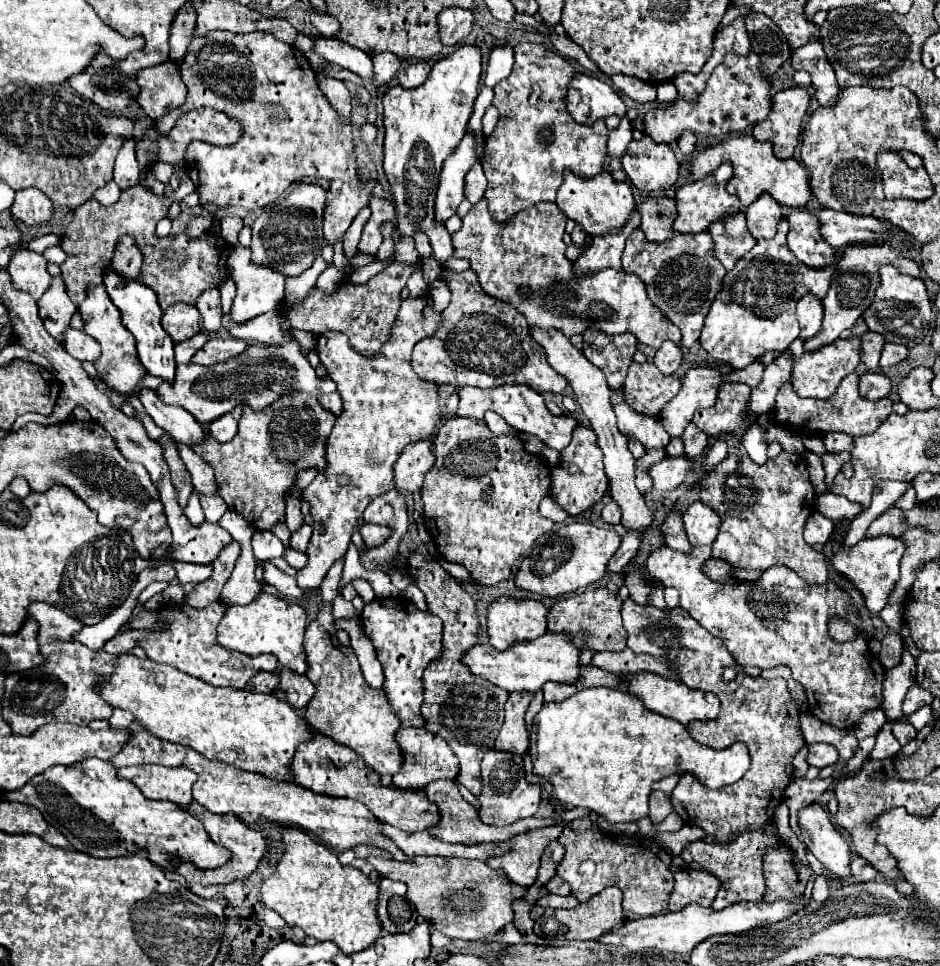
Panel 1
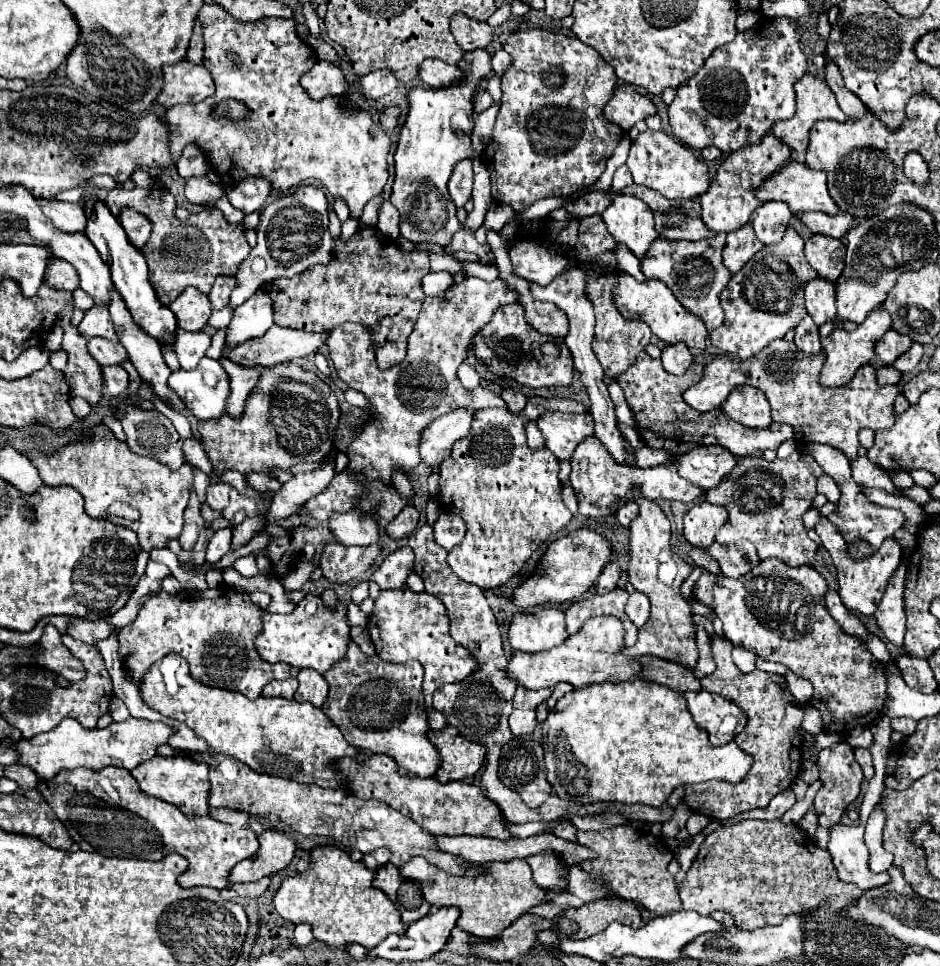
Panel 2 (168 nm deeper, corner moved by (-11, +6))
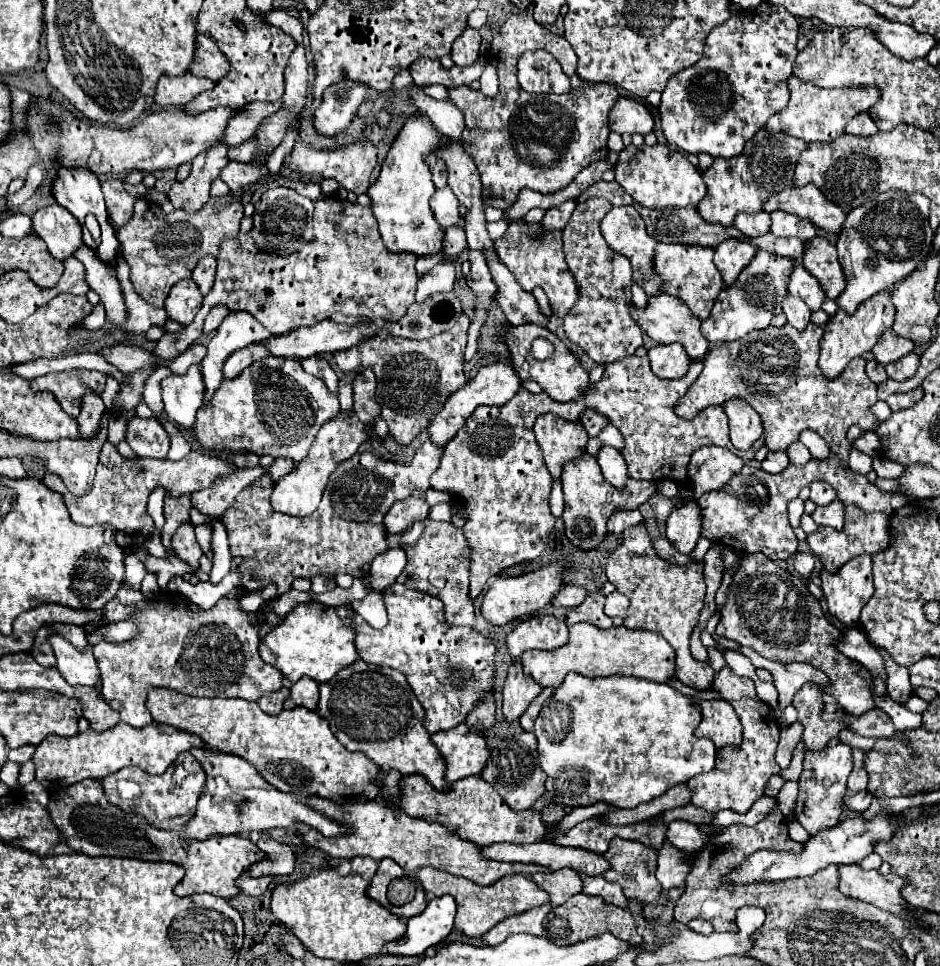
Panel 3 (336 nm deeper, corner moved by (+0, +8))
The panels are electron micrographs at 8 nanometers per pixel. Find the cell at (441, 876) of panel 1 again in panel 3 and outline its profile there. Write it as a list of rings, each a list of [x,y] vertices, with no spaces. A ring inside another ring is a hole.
[[[432,867],[418,869],[416,877],[418,877],[422,889],[426,891],[428,899],[440,897],[440,895],[452,895],[456,899],[458,915],[456,915],[454,927],[474,939],[486,935],[488,929],[492,929],[498,921],[502,921],[514,913],[522,913],[522,911],[542,905],[542,903],[548,903],[548,893],[544,889],[540,889],[530,877],[520,877],[520,875],[502,877],[500,881],[496,881],[496,885],[490,885],[490,887],[480,887],[468,879],[448,875],[444,871],[438,871]]]

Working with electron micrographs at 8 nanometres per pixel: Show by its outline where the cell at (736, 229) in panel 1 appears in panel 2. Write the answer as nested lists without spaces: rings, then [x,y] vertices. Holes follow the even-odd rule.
[[[747,223],[747,227],[727,233],[727,245],[723,249],[723,265],[737,273],[757,251],[763,249],[763,243],[753,233],[753,227]]]

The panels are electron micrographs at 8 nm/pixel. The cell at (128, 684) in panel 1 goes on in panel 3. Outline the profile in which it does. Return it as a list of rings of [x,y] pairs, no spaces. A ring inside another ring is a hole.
[[[148,689],[148,711],[156,723],[172,725],[198,735],[208,747],[234,753],[256,765],[258,773],[280,791],[320,795],[340,801],[372,801],[380,793],[378,767],[364,753],[350,753],[340,745],[328,721],[316,711],[296,707],[280,715],[266,715],[258,703],[236,699],[202,699],[180,695],[174,689]],[[374,781],[374,783],[372,783]]]

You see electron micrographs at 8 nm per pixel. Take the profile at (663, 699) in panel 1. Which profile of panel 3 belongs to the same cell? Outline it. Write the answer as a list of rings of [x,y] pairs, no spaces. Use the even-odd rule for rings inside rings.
[[[724,699],[702,703],[702,723],[696,729],[696,737],[712,739],[718,749],[724,745],[740,745],[742,725],[732,705]]]

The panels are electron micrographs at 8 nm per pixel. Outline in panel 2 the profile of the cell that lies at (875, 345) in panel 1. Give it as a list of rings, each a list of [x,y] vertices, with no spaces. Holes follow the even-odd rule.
[[[887,331],[887,335],[883,335],[883,339],[879,339],[877,347],[875,347],[875,355],[877,359],[881,359],[881,363],[891,365],[897,357],[901,357],[903,353],[907,353],[913,345],[913,339],[899,335],[897,331]]]

